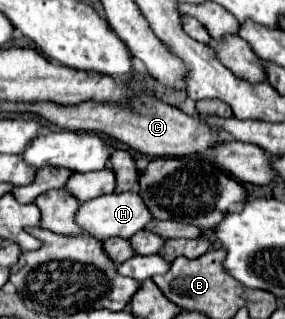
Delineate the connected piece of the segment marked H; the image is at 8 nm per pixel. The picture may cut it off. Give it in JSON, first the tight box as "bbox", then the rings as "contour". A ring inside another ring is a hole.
{"bbox":[75,191,153,239],"contour":[[[125,191],[125,193],[113,193],[113,195],[103,195],[97,199],[91,199],[87,203],[83,203],[79,207],[79,213],[75,217],[79,221],[79,225],[83,225],[83,229],[97,237],[97,239],[107,239],[113,235],[121,235],[121,237],[133,237],[137,231],[145,229],[145,225],[149,221],[153,221],[151,211],[147,209],[145,201],[141,199],[141,195],[137,191]]]}

